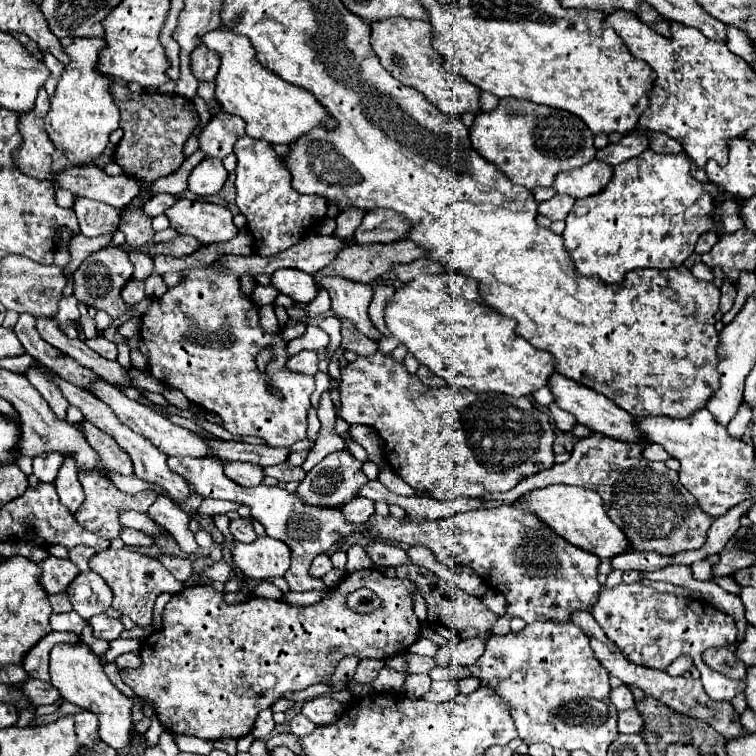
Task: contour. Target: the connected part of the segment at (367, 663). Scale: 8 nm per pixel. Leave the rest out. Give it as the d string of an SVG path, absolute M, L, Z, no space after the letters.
M360 660L358 668L356 668L356 674L354 674L354 680L360 682L360 684L372 684L378 676L378 670L384 666L382 660Z

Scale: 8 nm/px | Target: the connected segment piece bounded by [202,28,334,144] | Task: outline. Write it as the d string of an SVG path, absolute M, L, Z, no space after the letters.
M212 30L202 36L202 42L220 56L220 70L216 76L216 98L222 110L236 114L246 122L246 134L270 144L290 144L298 136L310 132L314 126L332 126L328 112L318 100L298 86L280 80L274 72L266 70L258 58L252 42L246 36L236 36L232 30Z

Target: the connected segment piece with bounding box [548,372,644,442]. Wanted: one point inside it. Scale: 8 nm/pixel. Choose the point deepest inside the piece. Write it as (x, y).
(597, 412)

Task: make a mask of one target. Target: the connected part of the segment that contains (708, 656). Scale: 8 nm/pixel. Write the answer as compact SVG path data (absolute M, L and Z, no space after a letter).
M724 646L720 650L706 650L704 662L732 680L742 680L746 676L746 664L734 656L734 646Z

